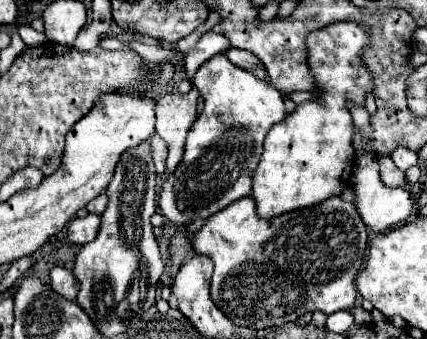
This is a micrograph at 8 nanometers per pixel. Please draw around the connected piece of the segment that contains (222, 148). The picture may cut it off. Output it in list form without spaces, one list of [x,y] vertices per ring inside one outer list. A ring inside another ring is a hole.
[[[226,55],[202,63],[194,87],[204,97],[204,111],[194,121],[180,165],[166,177],[158,193],[158,209],[172,225],[202,223],[226,209],[252,189],[252,175],[262,157],[262,143],[272,125],[286,117],[280,91],[246,69],[232,65]]]

